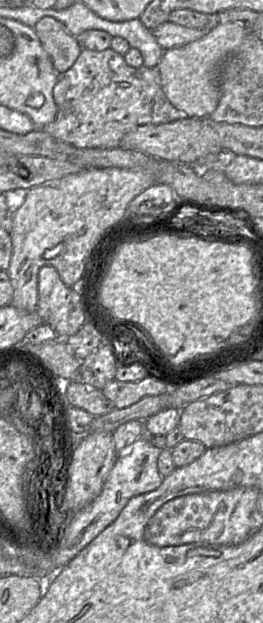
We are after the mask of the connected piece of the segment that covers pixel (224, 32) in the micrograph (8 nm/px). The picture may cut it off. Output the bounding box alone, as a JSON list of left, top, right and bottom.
[157,23,246,118]

